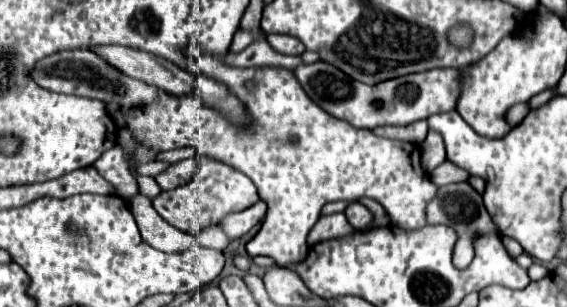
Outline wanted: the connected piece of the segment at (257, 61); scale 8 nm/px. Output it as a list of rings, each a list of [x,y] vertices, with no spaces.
[[[264,39],[252,43],[246,51],[242,53],[226,53],[224,63],[230,67],[260,67],[260,65],[280,65],[286,69],[294,69],[302,65],[300,57],[290,57],[276,53]]]

